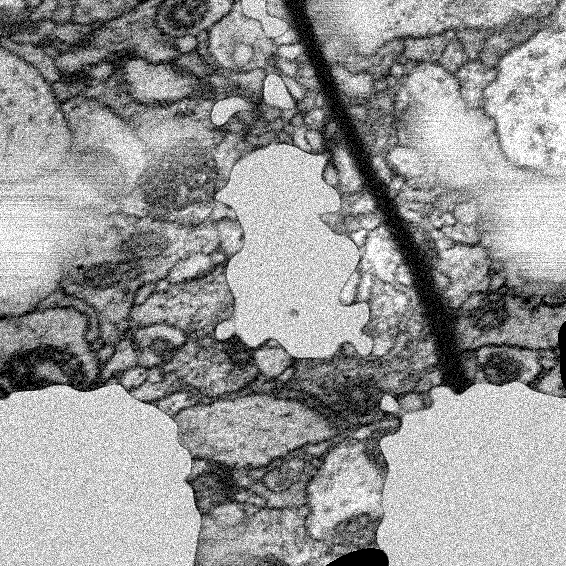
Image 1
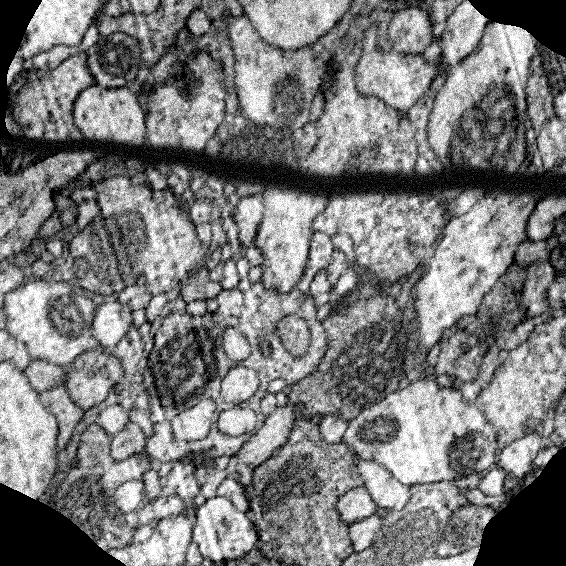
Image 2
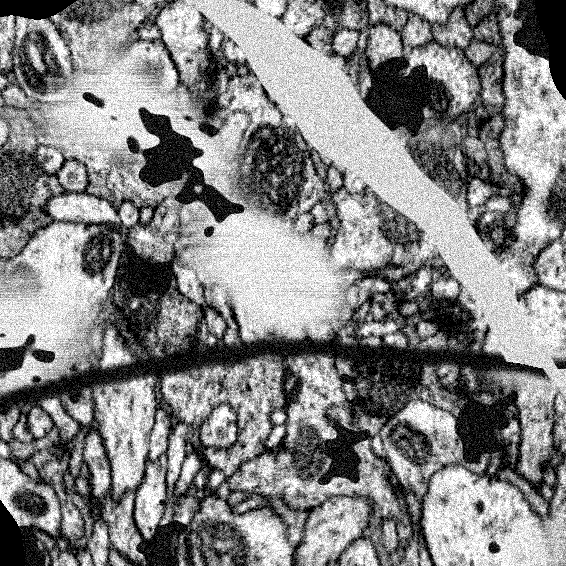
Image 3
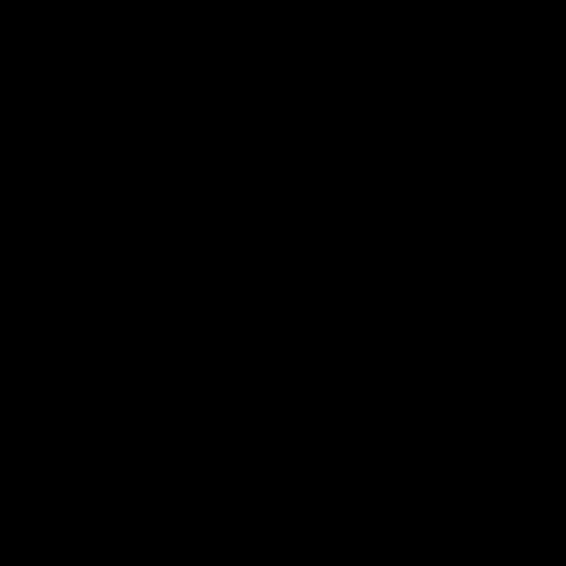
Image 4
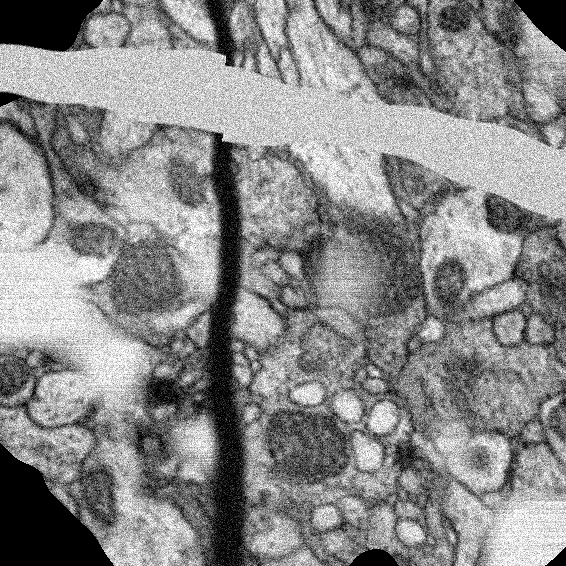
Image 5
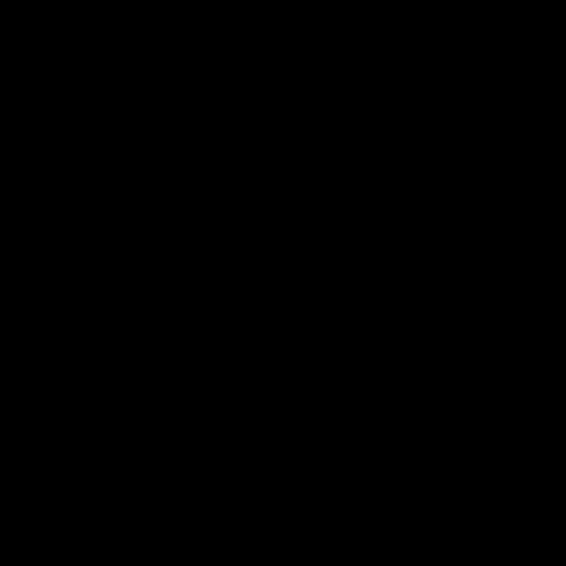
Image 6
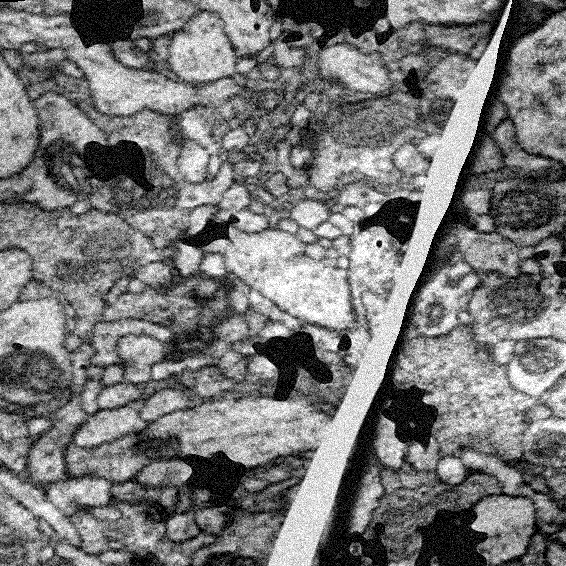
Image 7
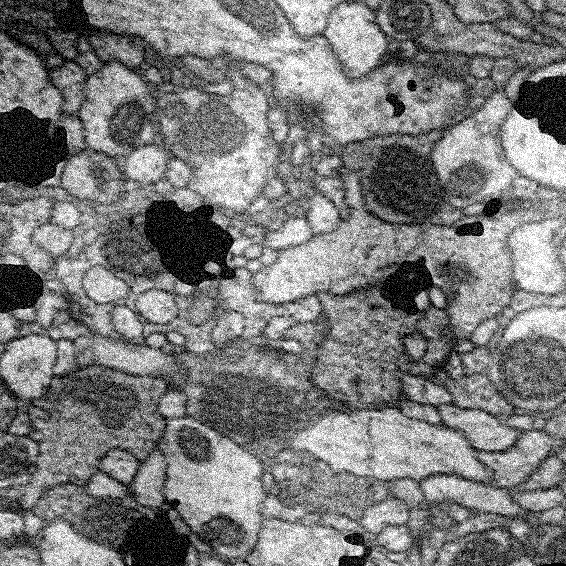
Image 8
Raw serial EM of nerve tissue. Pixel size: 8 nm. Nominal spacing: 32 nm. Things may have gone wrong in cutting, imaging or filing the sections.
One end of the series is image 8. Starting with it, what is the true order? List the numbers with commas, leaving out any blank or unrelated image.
8, 2, 5, 3, 1, 7

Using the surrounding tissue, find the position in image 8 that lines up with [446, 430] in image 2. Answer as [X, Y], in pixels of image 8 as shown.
[230, 504]

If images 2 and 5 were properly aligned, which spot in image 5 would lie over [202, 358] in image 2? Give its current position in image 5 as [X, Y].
[305, 427]

